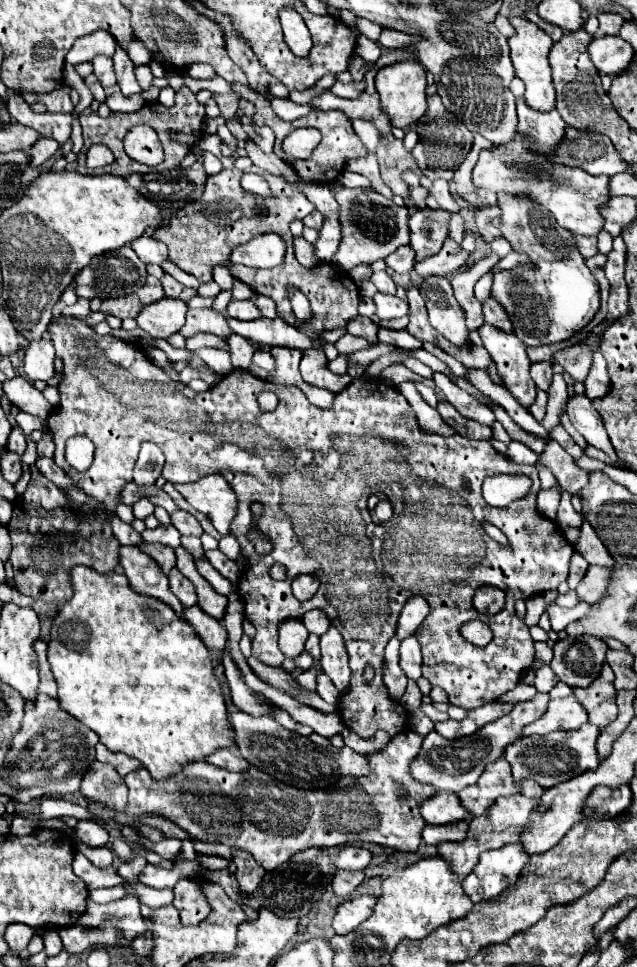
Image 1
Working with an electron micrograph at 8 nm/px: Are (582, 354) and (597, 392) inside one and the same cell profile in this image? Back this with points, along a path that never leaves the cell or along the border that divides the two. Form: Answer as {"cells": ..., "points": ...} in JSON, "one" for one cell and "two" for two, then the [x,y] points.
{"cells":"two","points":[[584,383],[586,381],[586,378],[588,377],[588,374],[590,373],[593,364],[593,349],[598,348]]}

